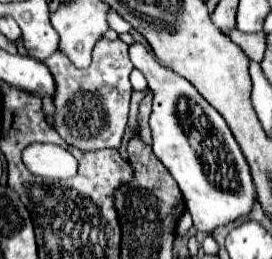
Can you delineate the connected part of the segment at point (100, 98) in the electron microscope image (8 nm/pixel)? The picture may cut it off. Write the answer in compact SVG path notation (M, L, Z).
M98 40L92 54L92 64L86 70L74 70L70 60L62 52L54 52L42 60L56 82L54 100L54 122L52 128L78 150L100 150L118 148L124 136L130 104L130 72L132 62L128 58L128 46L122 40Z

